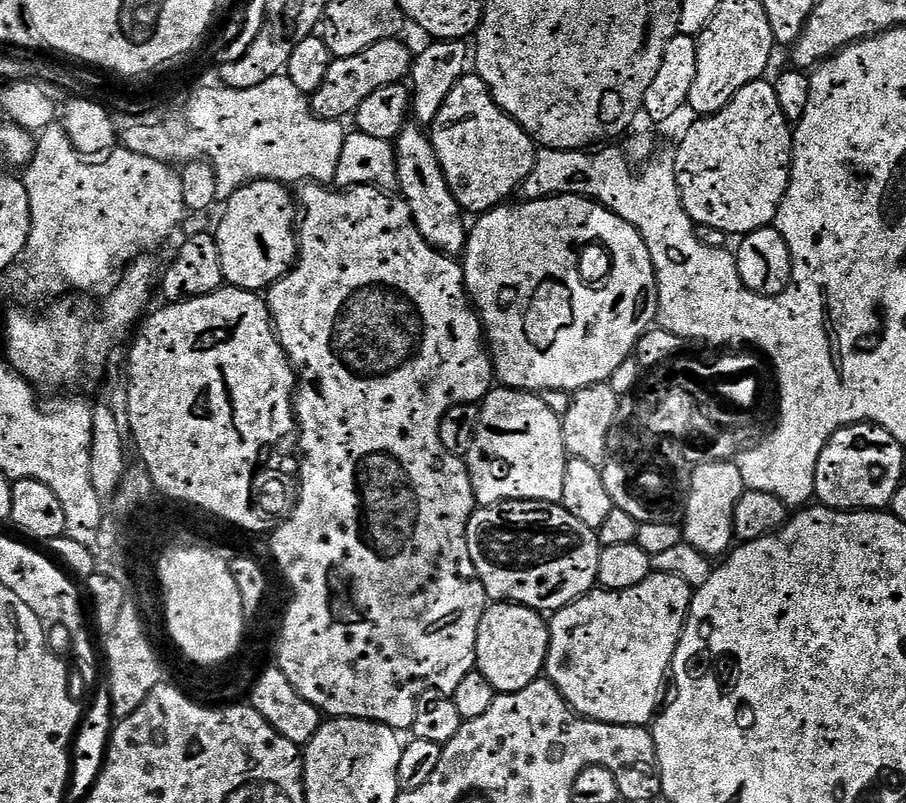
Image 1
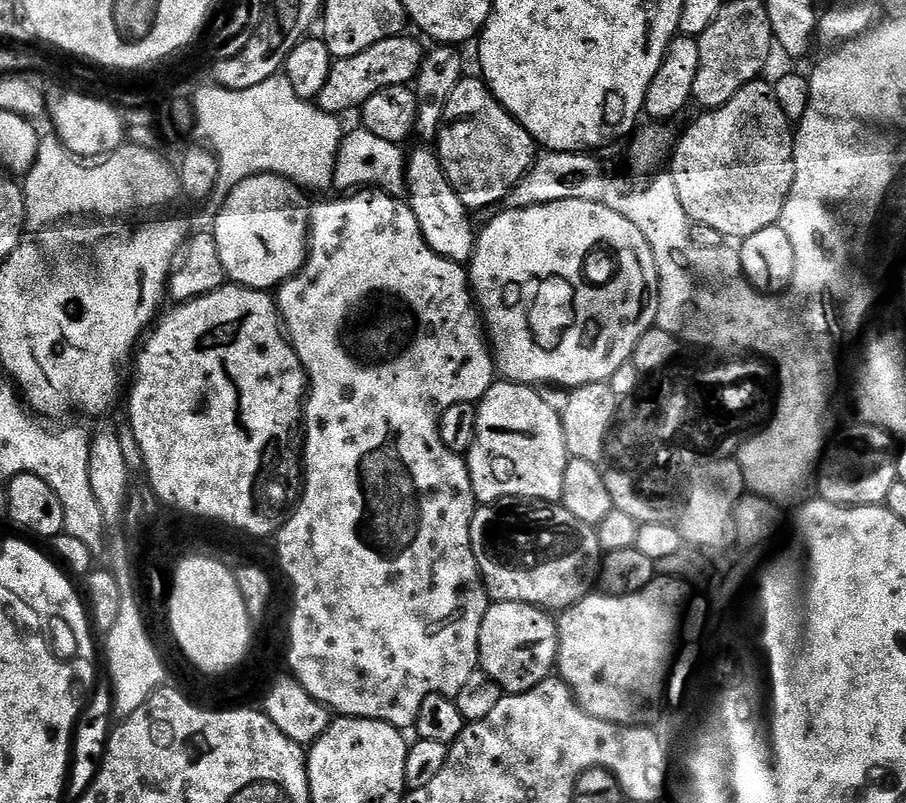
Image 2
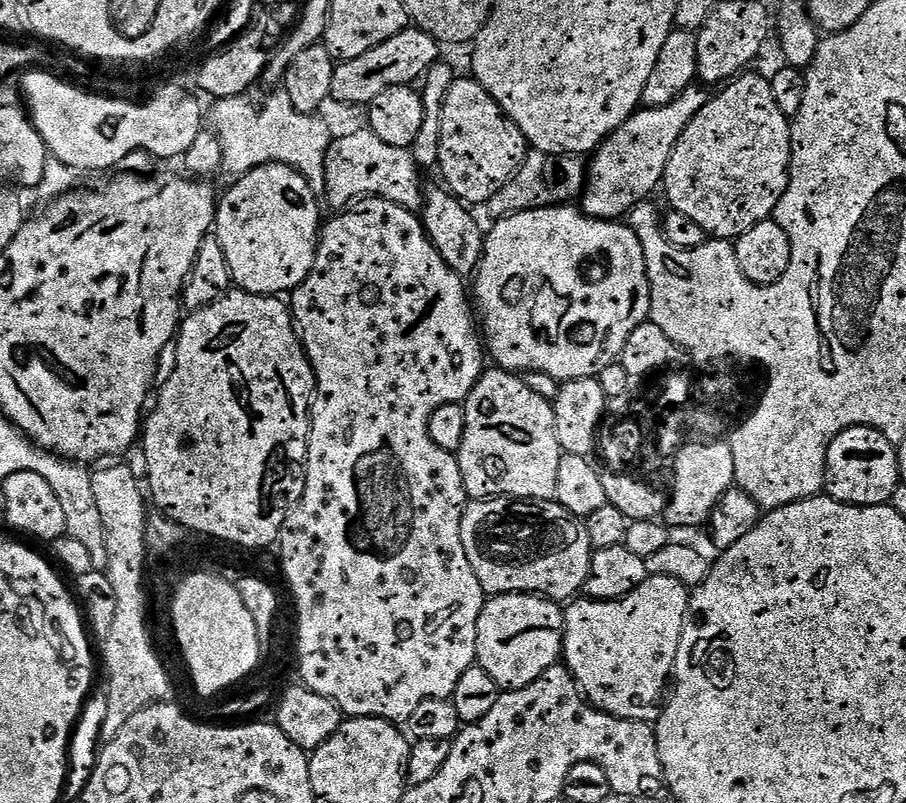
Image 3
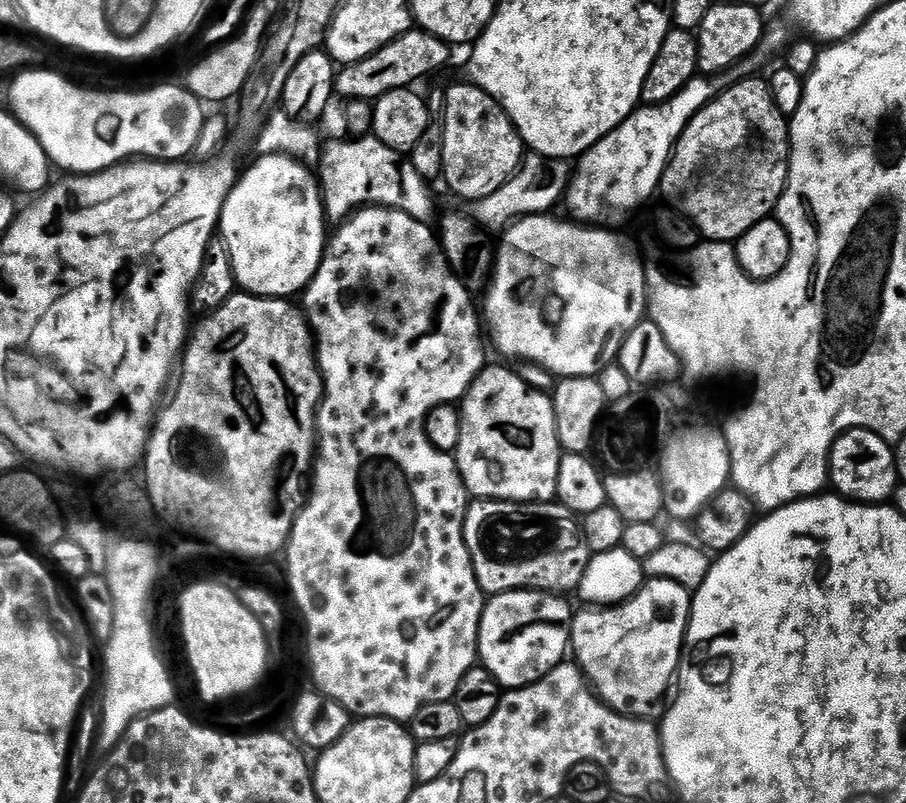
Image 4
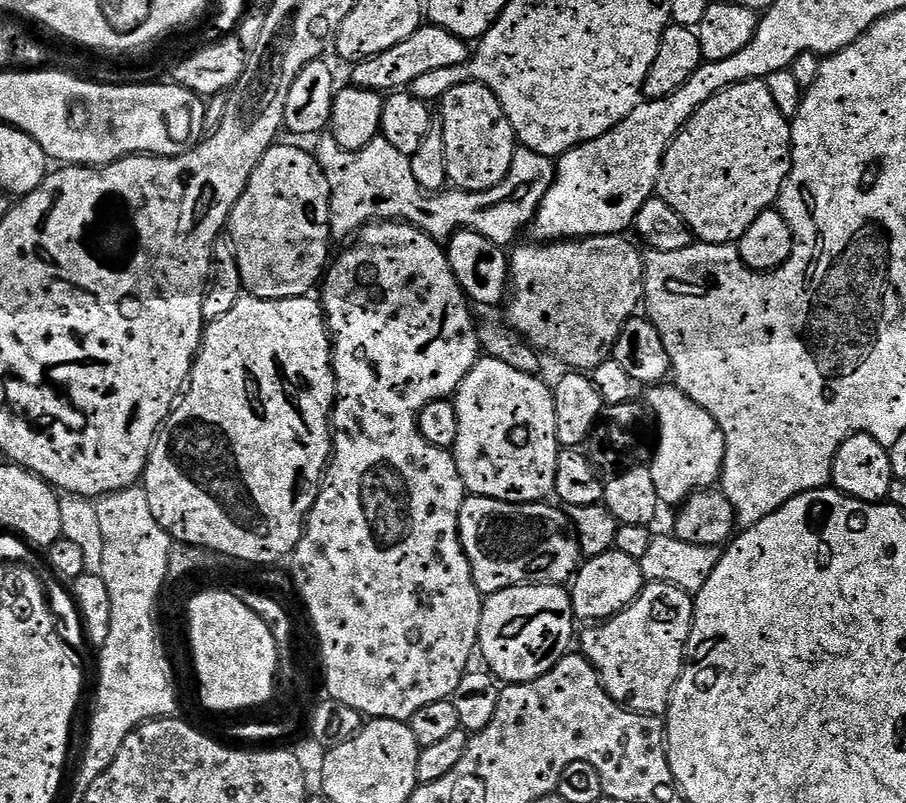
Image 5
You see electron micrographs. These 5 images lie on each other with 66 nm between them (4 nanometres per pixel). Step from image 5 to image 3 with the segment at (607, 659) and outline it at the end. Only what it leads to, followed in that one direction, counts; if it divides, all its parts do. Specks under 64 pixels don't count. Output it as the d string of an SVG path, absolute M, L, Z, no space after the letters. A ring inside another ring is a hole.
M649 575L633 592L627 592L618 600L580 598L567 605L562 660L572 671L572 677L580 685L581 692L588 697L589 704L623 720L659 721L662 701L665 699L664 687L667 684L669 687L684 633L684 622L690 616L688 596L689 589L682 582L665 576Z

